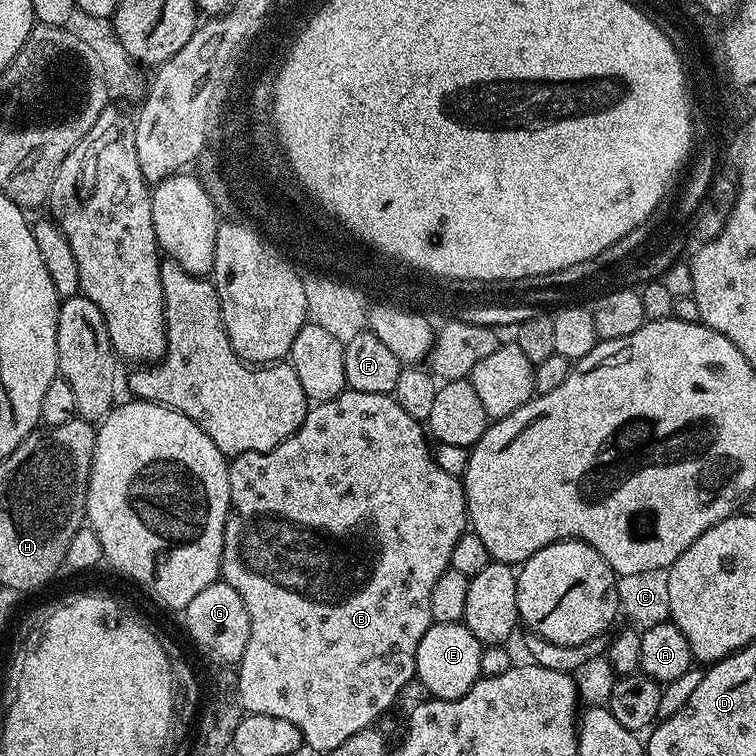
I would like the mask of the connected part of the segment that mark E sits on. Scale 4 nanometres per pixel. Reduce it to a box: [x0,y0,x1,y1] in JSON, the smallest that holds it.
[416,622,482,700]

